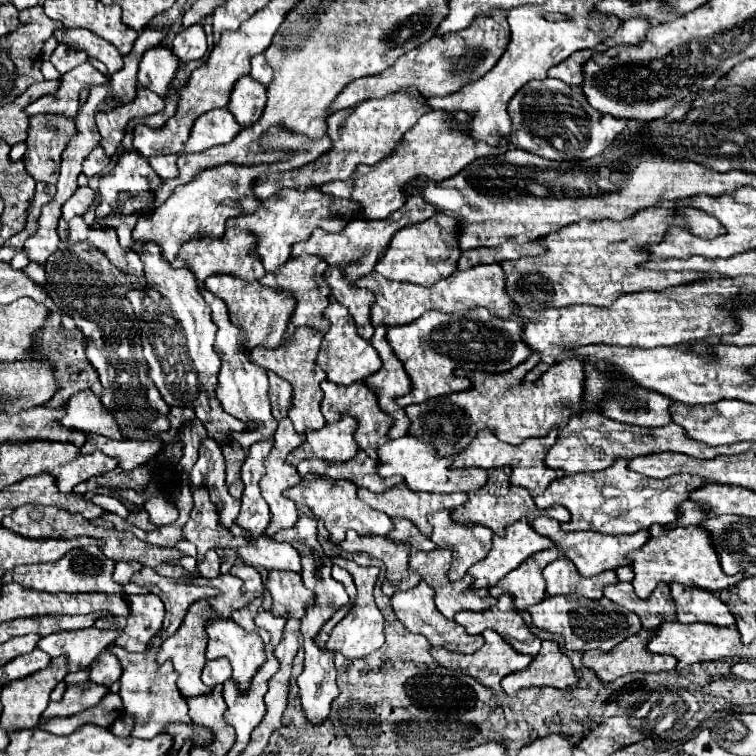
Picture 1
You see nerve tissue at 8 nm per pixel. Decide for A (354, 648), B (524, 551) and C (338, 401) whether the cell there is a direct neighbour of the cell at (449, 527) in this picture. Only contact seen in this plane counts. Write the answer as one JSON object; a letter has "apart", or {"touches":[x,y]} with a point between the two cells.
{"A":"apart","B":{"touches":[485,556]},"C":"apart"}

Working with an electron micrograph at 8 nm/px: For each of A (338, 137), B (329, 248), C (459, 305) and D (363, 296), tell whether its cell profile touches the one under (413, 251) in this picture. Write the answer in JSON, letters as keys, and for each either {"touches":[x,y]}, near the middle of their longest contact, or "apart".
{"A":"apart","B":{"touches":[395,232]},"C":{"touches":[412,283]},"D":"apart"}

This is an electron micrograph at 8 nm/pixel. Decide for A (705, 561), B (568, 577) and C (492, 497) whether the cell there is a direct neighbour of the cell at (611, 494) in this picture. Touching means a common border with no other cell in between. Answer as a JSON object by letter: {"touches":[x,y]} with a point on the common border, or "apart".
{"A":{"touches":[660,525]},"B":"apart","C":{"touches":[553,506]}}

